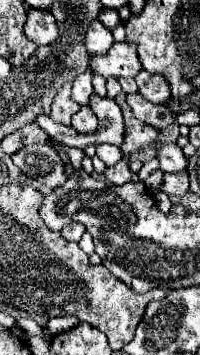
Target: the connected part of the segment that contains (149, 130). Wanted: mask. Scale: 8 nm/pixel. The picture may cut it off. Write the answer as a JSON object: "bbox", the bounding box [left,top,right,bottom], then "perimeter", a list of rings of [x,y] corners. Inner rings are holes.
{"bbox":[115,93,159,155],"perimeter":[[[121,93],[121,95],[117,95],[117,99],[115,99],[119,105],[121,105],[121,109],[123,109],[123,117],[125,117],[125,127],[127,127],[127,139],[123,141],[123,145],[121,145],[121,149],[123,149],[123,153],[125,155],[131,155],[133,151],[137,151],[137,149],[141,149],[141,147],[153,147],[155,143],[157,143],[157,135],[159,135],[159,131],[155,129],[155,127],[151,127],[151,125],[147,125],[147,123],[141,123],[139,119],[135,119],[129,111],[131,109],[127,109],[127,101],[125,101],[125,93]]]}

